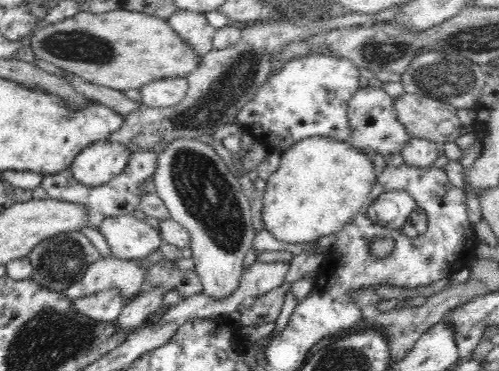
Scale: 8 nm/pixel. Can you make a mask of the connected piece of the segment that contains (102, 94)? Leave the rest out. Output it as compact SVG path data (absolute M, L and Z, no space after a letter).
M64 71L64 76L78 94L86 96L91 102L103 104L122 116L136 111L142 104L142 102L130 100L122 91L98 86L98 84L81 79L74 73Z

